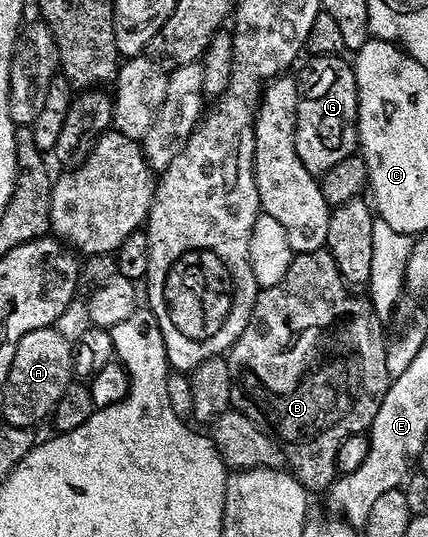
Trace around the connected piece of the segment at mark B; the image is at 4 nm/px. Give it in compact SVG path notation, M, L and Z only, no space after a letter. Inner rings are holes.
M320 251L317 253L301 253L298 254L292 260L291 266L289 267L289 271L287 272L287 277L285 279L281 279L281 283L279 285L274 285L271 289L262 290L259 294L259 301L255 304L255 308L258 309L259 313L253 311L253 315L251 316L251 321L245 327L245 331L241 335L241 339L239 342L231 348L229 354L229 360L231 362L231 374L233 375L233 395L231 396L231 400L233 402L234 408L239 410L241 415L245 415L251 420L257 428L265 433L265 435L272 438L276 444L283 449L284 455L287 457L287 465L289 466L290 472L298 478L298 481L303 484L304 488L307 489L307 492L311 495L316 495L316 493L326 494L328 490L330 490L331 486L335 484L336 481L339 480L341 476L340 468L339 468L339 452L342 451L343 444L351 437L361 436L366 434L372 427L373 423L377 419L377 413L381 411L381 403L385 403L385 395L391 390L391 382L393 380L391 376L391 372L389 371L389 367L387 366L387 355L389 352L389 341L386 341L383 338L383 325L381 319L378 317L375 312L377 312L376 306L372 304L370 300L366 296L363 297L354 297L353 294L347 290L347 283L349 283L348 278L344 276L342 269L340 269L338 263L334 259L334 255L328 251ZM343 321L355 321L355 325L371 325L371 365L367 365L367 345L359 345L359 337L351 337L351 341L343 341L343 337L339 337L339 333L327 333L327 325L343 325Z

